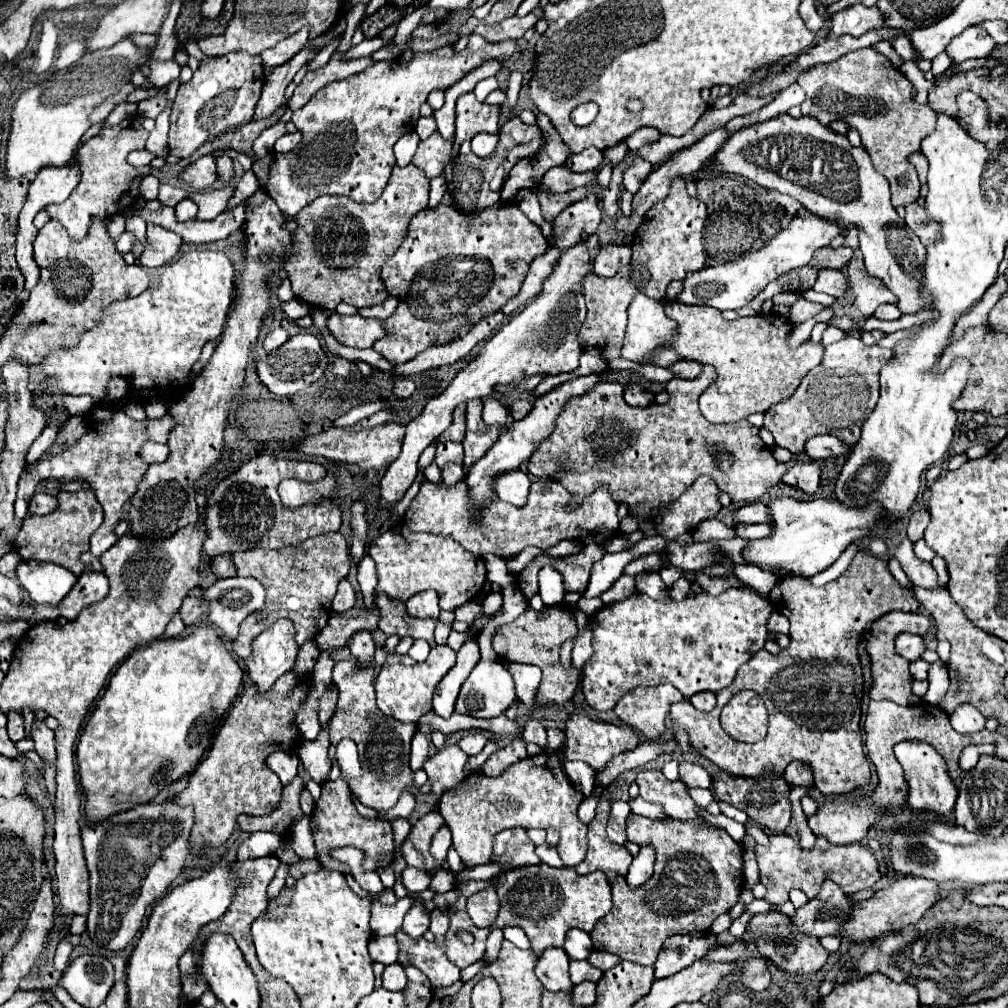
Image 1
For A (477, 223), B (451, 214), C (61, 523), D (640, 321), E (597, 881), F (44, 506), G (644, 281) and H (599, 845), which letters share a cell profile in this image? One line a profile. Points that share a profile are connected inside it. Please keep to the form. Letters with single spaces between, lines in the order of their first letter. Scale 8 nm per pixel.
A B
C
D
E
F
G
H

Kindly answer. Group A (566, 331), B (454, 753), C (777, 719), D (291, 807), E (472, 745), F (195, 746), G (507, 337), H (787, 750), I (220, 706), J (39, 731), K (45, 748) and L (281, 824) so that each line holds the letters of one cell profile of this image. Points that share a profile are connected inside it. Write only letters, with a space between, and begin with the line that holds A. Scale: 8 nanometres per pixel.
A G
B
C H
D L
E
F I
J K

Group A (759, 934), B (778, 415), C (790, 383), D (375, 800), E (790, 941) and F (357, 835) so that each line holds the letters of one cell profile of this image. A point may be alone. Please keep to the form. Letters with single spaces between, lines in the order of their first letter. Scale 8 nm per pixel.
A E
B
C
D
F

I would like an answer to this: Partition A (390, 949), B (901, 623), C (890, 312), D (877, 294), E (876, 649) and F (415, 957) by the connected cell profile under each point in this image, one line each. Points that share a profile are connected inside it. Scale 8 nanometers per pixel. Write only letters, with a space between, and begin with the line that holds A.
A
B E
C
D
F

